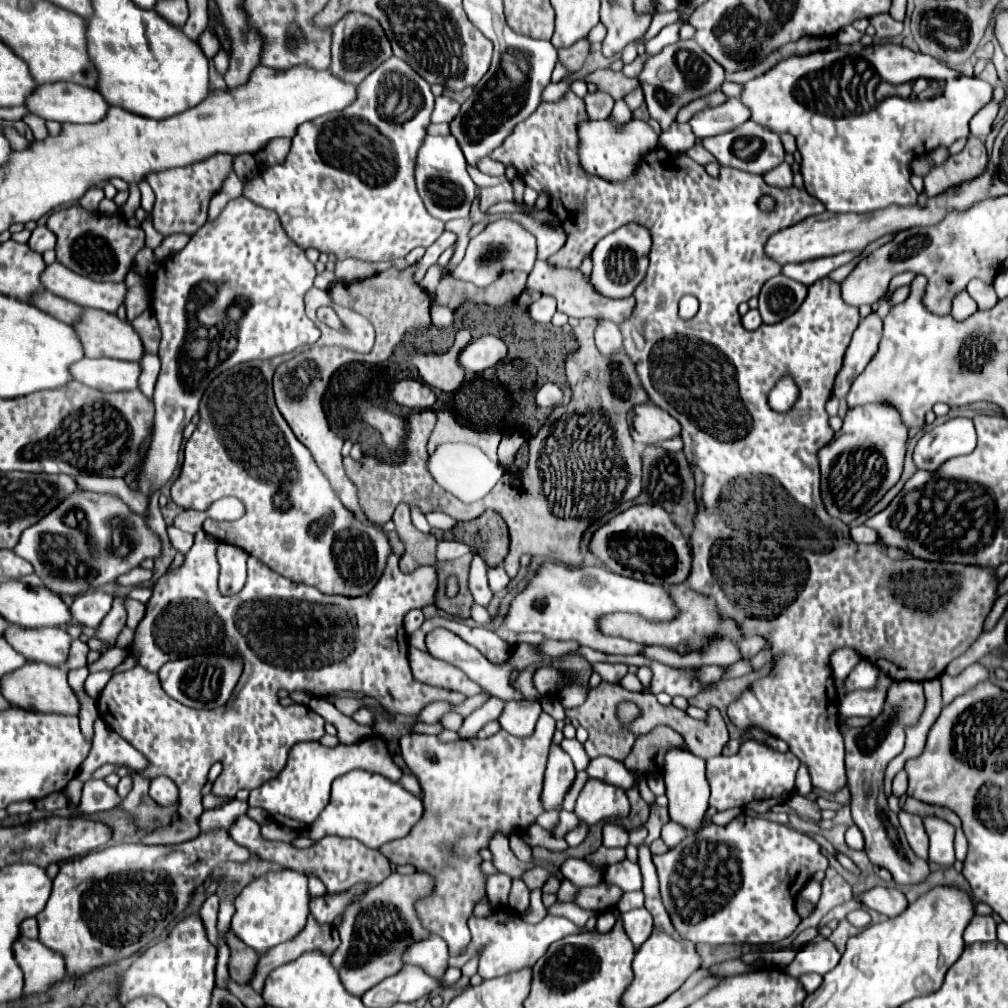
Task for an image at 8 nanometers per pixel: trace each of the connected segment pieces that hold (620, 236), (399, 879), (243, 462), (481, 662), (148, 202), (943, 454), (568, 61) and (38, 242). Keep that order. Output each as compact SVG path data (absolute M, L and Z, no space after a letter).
M626 224L608 236L604 236L592 250L592 286L596 292L608 298L626 298L634 292L634 288L642 282L644 272L648 268L648 246L650 234L644 226Z
M392 872L382 884L370 888L362 900L356 900L346 908L342 924L338 926L342 944L330 956L330 962L338 970L346 992L352 996L362 996L376 982L382 982L402 968L402 952L408 948L408 942L418 942L428 936L414 912L414 904L430 892L432 878L428 874L416 872L402 876Z
M276 358L244 362L210 382L200 402L200 422L184 448L180 476L170 488L172 500L182 508L208 510L214 500L236 496L244 502L246 514L234 522L206 518L204 532L256 556L280 576L314 586L322 594L368 594L392 552L388 536L380 528L366 528L340 504L308 448L298 442L278 412L272 394L276 364Z
M434 628L434 630L430 630L426 634L426 648L428 648L428 652L432 656L436 656L436 658L440 658L440 660L444 660L448 664L458 666L470 680L478 682L484 690L492 692L494 696L498 696L502 700L522 700L522 694L516 692L516 690L512 690L510 684L508 684L510 682L510 674L514 672L514 664L510 660L506 660L502 664L492 664L474 646L466 644L460 636L456 636L454 632L450 632L446 628Z
M146 178L140 180L140 192L142 192L142 208L144 208L146 212L150 212L152 206L154 206L154 192L152 192L152 188L148 186Z
M952 418L928 430L916 444L912 460L918 470L936 470L954 456L976 448L976 430L970 418Z
M582 38L572 48L558 50L558 60L568 68L568 72L578 72L584 66L588 52L590 52L590 40Z
M36 226L36 230L32 232L32 236L28 240L28 246L40 254L54 248L54 244L56 244L56 236L46 226Z

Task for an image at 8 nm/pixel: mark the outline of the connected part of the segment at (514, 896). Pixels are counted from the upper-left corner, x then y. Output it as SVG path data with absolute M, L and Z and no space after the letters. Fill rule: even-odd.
M512 880L510 890L510 908L516 912L526 912L530 906L530 892L522 880Z

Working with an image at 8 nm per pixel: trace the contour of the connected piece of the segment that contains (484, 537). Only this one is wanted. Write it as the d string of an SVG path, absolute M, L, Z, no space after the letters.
M486 510L475 520L458 523L452 531L477 533L477 542L472 545L472 552L482 555L488 566L498 566L508 554L508 528L504 520L500 520L500 516L492 510Z

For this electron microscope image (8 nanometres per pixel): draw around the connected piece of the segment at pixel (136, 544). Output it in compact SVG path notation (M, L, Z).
M78 490L38 524L26 528L12 552L34 566L34 574L48 590L58 596L78 596L114 582L134 566L140 566L144 558L156 558L160 554L160 538L120 496Z

